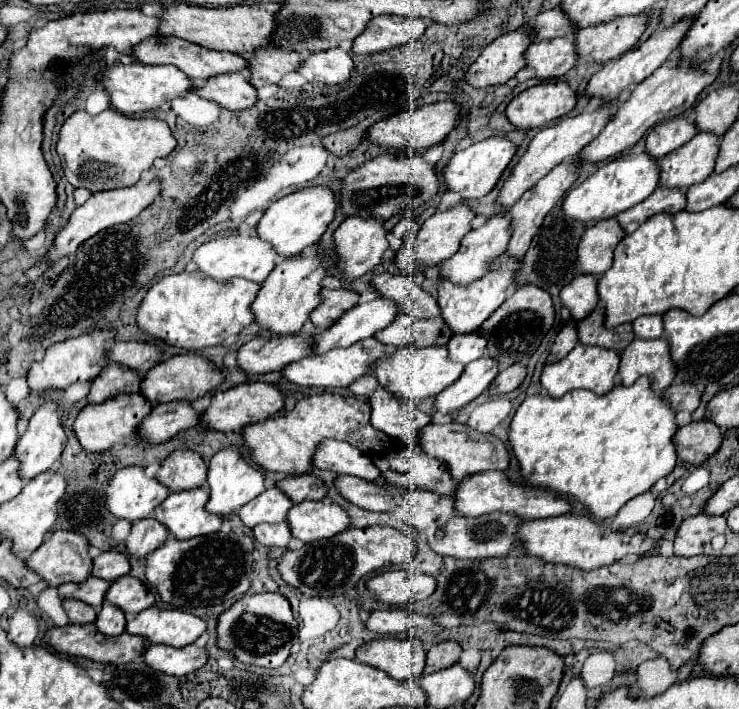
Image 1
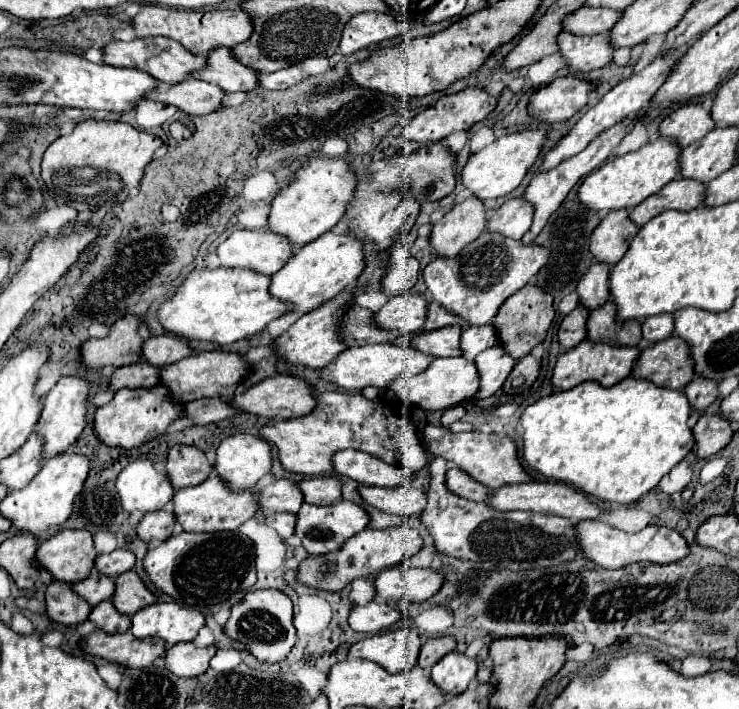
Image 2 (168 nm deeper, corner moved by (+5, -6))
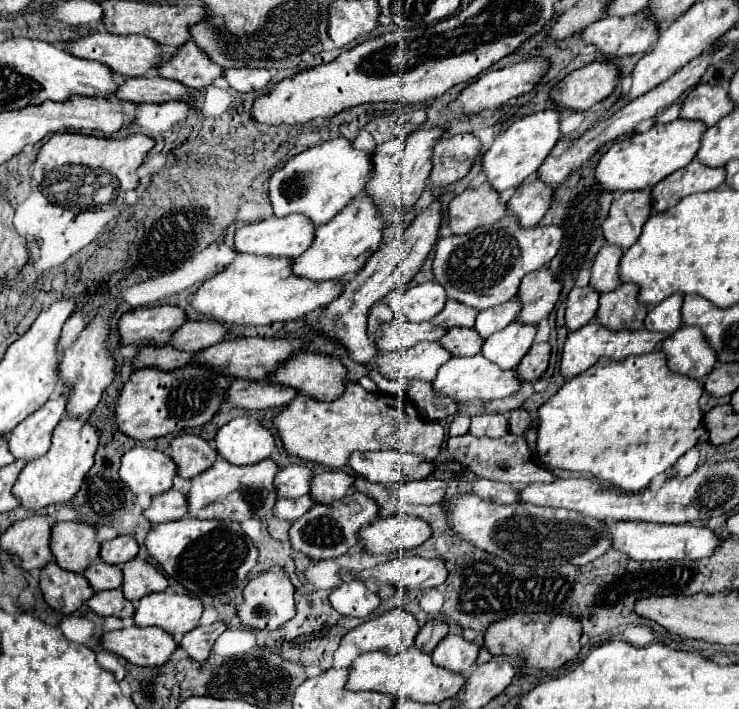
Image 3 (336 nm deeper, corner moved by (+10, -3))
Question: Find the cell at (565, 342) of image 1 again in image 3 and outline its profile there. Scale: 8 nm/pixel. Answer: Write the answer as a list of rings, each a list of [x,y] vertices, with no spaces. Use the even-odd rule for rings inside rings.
[[[574,287],[566,299],[566,329],[576,331],[584,323],[590,323],[598,309],[598,293],[592,291],[592,287]]]

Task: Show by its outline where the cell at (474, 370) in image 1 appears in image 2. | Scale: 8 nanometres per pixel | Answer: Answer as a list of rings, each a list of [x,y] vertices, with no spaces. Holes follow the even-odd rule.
[[[499,344],[489,350],[483,350],[475,358],[475,364],[479,368],[479,376],[481,376],[481,388],[477,392],[477,398],[487,398],[487,396],[495,394],[497,390],[501,390],[503,382],[507,380],[507,376],[513,370],[515,362],[517,360],[513,360]]]

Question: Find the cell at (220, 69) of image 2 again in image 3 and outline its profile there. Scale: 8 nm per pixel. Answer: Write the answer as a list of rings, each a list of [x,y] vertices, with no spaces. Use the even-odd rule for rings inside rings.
[[[194,41],[186,43],[186,47],[180,47],[170,61],[158,67],[158,71],[162,77],[180,81],[198,91],[210,87],[218,77],[224,77],[224,69],[218,67],[206,53],[202,53]]]

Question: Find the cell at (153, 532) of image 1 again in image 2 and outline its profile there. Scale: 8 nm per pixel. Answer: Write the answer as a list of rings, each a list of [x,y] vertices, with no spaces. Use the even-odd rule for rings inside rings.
[[[157,510],[155,514],[145,514],[145,518],[137,526],[137,534],[141,540],[165,540],[175,530],[175,514],[171,510]]]

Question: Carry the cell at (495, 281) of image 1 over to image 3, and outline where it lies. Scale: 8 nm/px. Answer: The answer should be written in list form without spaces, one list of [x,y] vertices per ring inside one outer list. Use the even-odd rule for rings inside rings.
[[[504,215],[498,223],[478,227],[466,235],[450,235],[438,239],[432,263],[434,279],[446,289],[448,299],[470,305],[478,311],[496,307],[514,299],[524,275],[550,263],[562,243],[560,227],[522,229],[512,215]]]

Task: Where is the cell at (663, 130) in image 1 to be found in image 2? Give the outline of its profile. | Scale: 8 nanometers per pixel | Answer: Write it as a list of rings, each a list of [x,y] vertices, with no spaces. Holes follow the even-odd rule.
[[[693,100],[669,112],[659,126],[661,136],[673,136],[683,148],[701,140],[713,128],[715,128],[715,120],[711,118],[711,112],[703,108],[701,102],[693,102]]]

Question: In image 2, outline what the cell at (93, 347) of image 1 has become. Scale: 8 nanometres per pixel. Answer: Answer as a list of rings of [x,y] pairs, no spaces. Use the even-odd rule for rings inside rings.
[[[127,314],[119,318],[111,334],[103,340],[91,338],[83,344],[83,364],[89,370],[99,370],[105,366],[127,366],[141,360],[141,346],[145,338],[139,334],[143,320],[135,314]]]

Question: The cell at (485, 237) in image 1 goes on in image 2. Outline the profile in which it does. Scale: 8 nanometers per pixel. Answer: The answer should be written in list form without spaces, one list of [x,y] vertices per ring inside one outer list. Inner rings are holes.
[[[509,198],[501,208],[491,212],[489,230],[521,240],[523,234],[531,228],[533,212],[535,208],[525,198]]]

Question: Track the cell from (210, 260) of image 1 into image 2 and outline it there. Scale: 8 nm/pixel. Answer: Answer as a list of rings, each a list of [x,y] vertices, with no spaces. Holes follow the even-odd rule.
[[[237,230],[217,248],[225,268],[251,268],[269,276],[279,272],[293,252],[291,242],[271,230]]]

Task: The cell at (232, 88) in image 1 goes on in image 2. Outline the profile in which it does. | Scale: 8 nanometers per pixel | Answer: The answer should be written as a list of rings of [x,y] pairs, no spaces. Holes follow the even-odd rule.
[[[189,76],[187,80],[173,84],[173,86],[155,86],[143,98],[177,106],[179,110],[191,116],[203,116],[203,114],[211,114],[213,110],[217,110],[223,96],[225,92],[219,86],[201,82]]]

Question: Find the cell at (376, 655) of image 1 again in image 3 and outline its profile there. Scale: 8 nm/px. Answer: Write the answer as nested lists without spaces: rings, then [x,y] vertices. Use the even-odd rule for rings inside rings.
[[[392,609],[352,629],[342,641],[354,643],[360,651],[386,651],[396,655],[414,645],[420,627],[412,613]]]

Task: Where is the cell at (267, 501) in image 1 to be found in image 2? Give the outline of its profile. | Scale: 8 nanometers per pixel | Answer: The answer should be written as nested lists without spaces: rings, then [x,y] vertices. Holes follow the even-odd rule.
[[[275,480],[259,494],[259,504],[263,512],[293,512],[297,514],[303,504],[303,494],[293,480]]]

